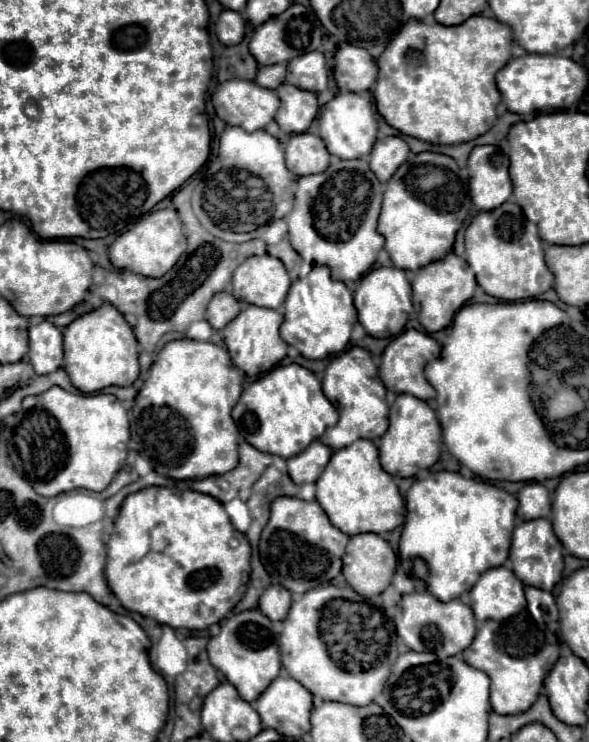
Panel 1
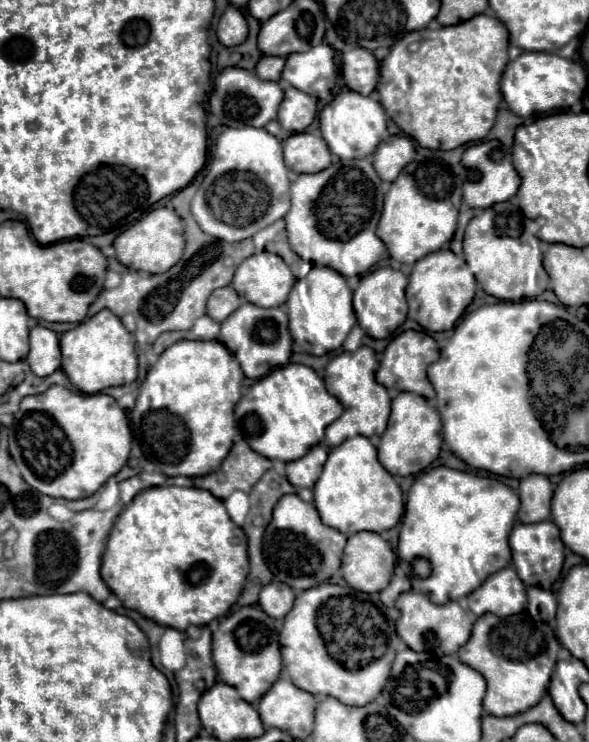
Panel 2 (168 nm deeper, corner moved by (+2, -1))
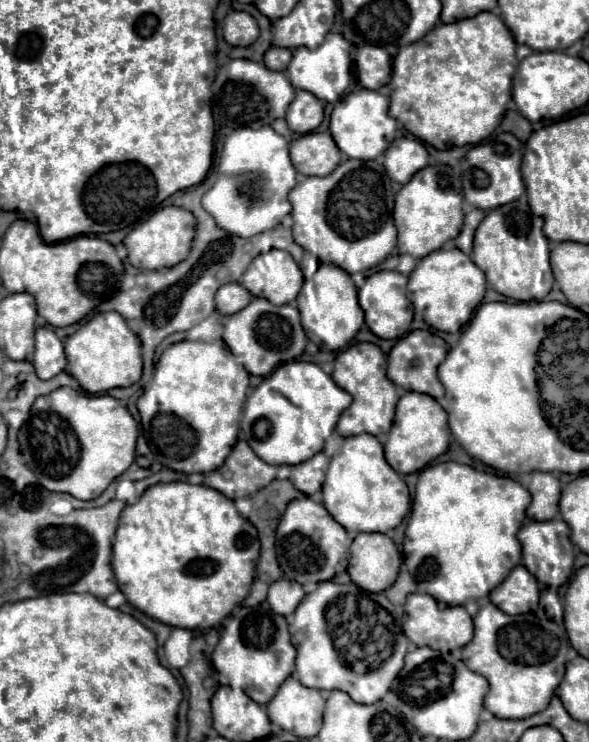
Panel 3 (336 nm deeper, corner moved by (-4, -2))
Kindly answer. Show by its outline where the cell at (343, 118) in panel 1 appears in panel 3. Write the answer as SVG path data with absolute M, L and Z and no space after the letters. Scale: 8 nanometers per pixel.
M354 90L346 94L332 110L330 118L330 134L336 146L348 156L358 160L374 160L380 156L388 144L394 140L398 122L388 114L388 98L374 90Z

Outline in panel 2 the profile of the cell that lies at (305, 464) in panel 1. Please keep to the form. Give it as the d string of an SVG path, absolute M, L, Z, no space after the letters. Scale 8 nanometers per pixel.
M316 445L302 459L286 463L286 477L294 487L312 489L316 479L320 477L324 463L326 463L326 451L320 445Z

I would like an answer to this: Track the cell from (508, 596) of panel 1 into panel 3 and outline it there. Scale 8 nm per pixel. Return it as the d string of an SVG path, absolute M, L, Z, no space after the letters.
M516 566L506 580L494 588L488 600L502 608L506 614L522 614L522 612L535 612L539 605L539 583L526 572L524 566Z

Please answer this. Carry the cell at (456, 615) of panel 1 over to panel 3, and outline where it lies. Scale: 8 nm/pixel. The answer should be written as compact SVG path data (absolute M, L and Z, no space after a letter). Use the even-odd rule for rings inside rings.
M408 594L406 604L404 604L402 630L416 646L428 646L438 652L450 652L450 650L466 646L472 640L474 624L472 624L472 616L464 610L464 606L450 606L450 608L438 610L436 600L432 596ZM406 606L408 606L408 612L406 612ZM406 622L408 622L408 632L406 632Z

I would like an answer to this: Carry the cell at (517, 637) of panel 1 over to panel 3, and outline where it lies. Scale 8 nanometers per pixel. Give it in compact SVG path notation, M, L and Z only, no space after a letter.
M486 602L480 608L480 612L474 616L474 638L470 644L466 644L466 648L462 648L462 662L470 670L486 676L486 680L490 682L490 692L486 694L484 706L494 716L498 716L498 718L526 718L526 716L532 716L536 712L542 712L542 708L546 708L550 704L550 698L552 698L556 686L560 684L562 672L566 666L566 656L564 656L562 648L568 652L570 644L568 644L564 630L554 624L550 630L546 630L546 632L542 630L542 634L548 634L548 638L550 638L544 662L534 662L536 666L528 666L528 664L520 664L520 662L508 662L506 658L500 656L500 652L496 648L496 644L498 644L496 632L510 622L516 622L516 616L506 616L502 610L494 608L494 604Z

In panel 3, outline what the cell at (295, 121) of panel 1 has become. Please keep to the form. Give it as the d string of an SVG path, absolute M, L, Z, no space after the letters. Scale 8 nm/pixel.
M296 90L296 98L286 112L286 122L294 132L308 134L322 124L322 118L324 118L322 110L324 110L322 100L318 100L316 96L310 96L310 92Z

